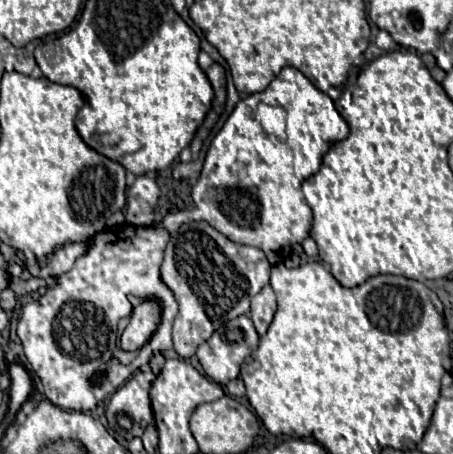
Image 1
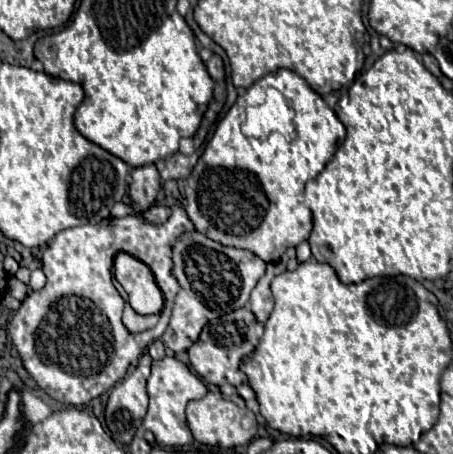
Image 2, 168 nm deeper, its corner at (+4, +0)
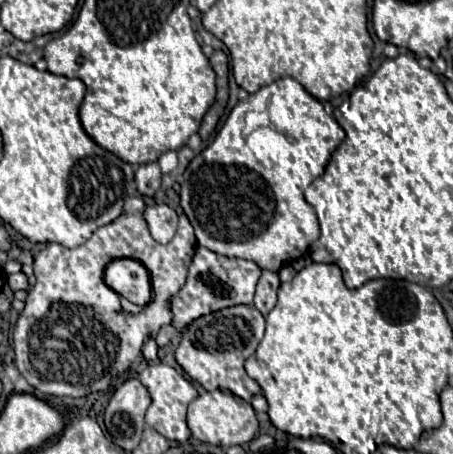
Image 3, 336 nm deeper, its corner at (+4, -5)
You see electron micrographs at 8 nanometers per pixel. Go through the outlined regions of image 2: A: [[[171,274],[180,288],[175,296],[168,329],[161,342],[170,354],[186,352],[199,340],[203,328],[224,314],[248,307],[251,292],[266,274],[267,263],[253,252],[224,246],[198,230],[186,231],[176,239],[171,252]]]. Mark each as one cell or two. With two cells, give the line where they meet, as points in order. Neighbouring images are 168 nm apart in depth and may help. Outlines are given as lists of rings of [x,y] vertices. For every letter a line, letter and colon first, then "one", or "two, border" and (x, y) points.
A: one

